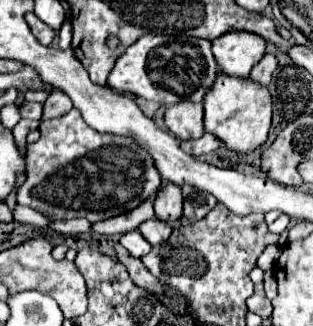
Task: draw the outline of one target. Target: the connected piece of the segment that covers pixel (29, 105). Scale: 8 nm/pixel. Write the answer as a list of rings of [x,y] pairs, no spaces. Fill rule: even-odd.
[[[23,102],[19,106],[21,118],[29,118],[29,120],[41,120],[41,110],[43,110],[43,106],[37,102]]]

